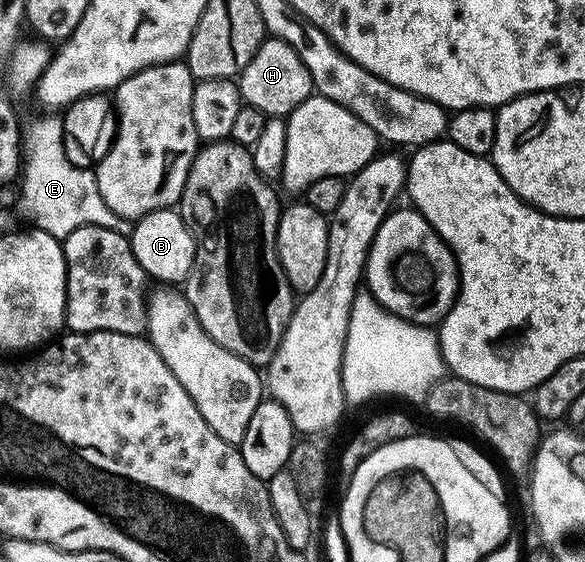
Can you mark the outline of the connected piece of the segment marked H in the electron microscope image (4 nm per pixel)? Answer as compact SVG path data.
M266 39L253 52L253 58L249 60L247 67L239 75L239 92L244 104L258 109L269 117L285 117L292 113L295 107L299 107L299 103L303 103L311 96L314 87L311 75L307 71L307 67L303 67L303 59L299 59L297 52L287 43L276 39Z

